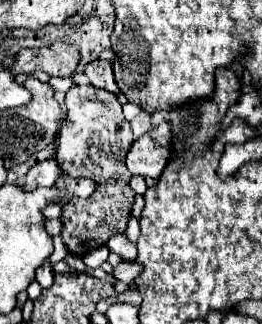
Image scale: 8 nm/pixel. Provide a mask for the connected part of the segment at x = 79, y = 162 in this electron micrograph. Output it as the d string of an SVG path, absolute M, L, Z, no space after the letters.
M75 85L67 91L65 107L67 121L57 139L59 165L71 177L91 177L99 183L89 199L73 199L63 206L63 241L73 255L83 257L91 249L105 245L111 235L125 233L135 191L129 187L131 173L123 159L133 143L133 133L117 95L111 91L93 85Z

